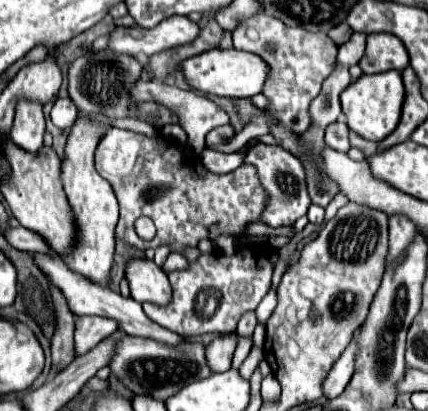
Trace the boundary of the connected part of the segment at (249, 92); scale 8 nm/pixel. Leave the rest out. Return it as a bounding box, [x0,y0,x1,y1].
[182,50,270,98]

